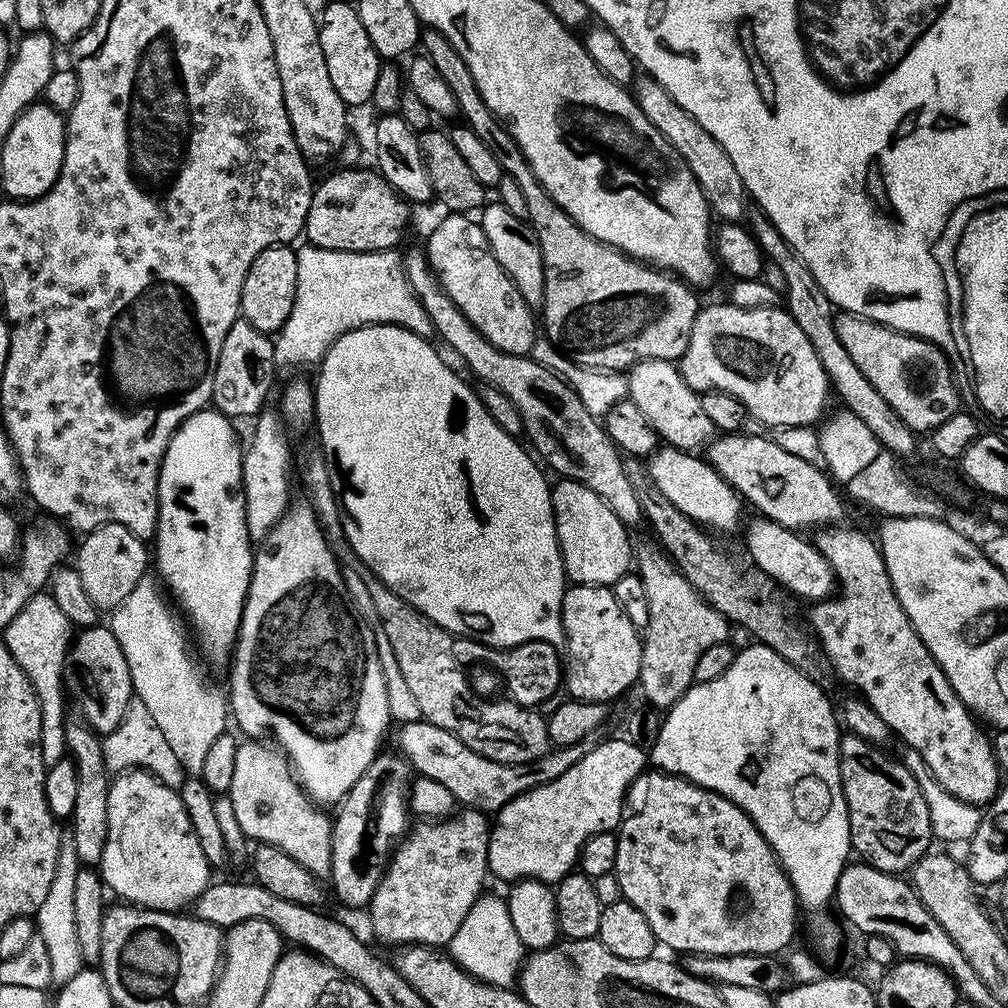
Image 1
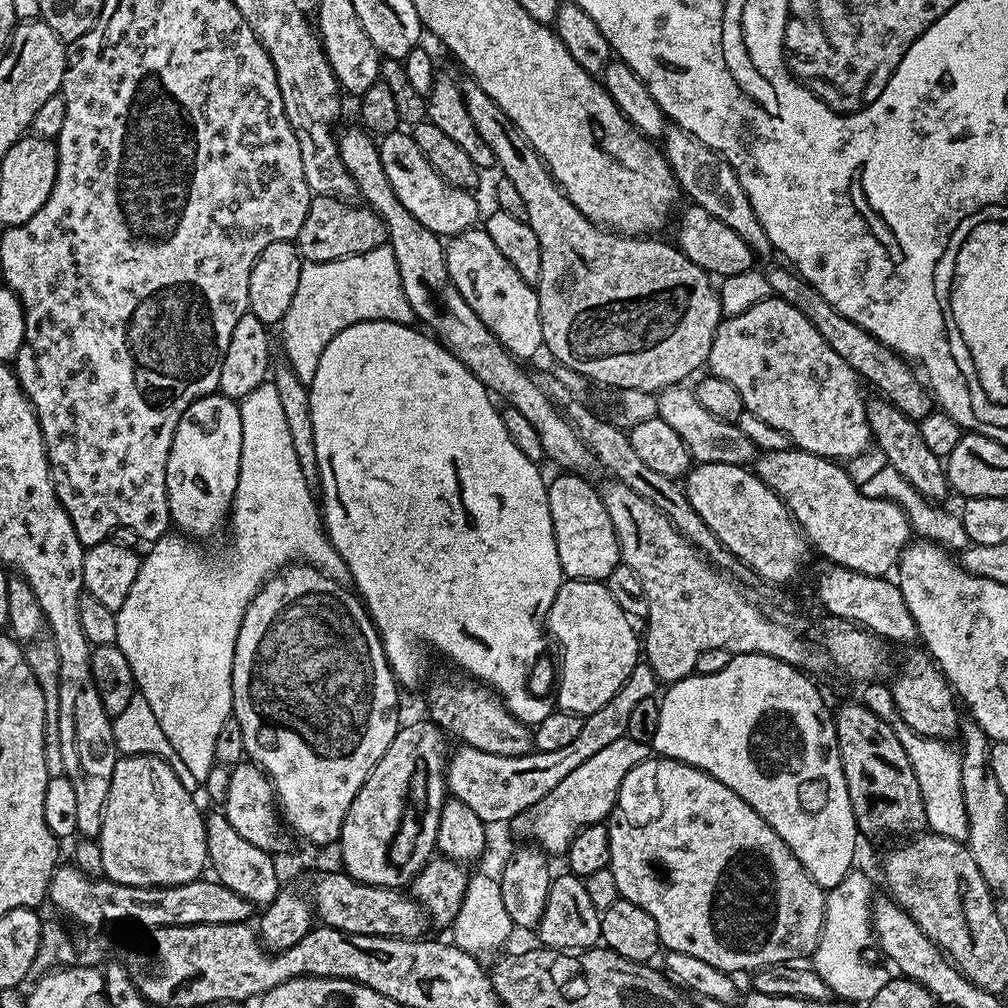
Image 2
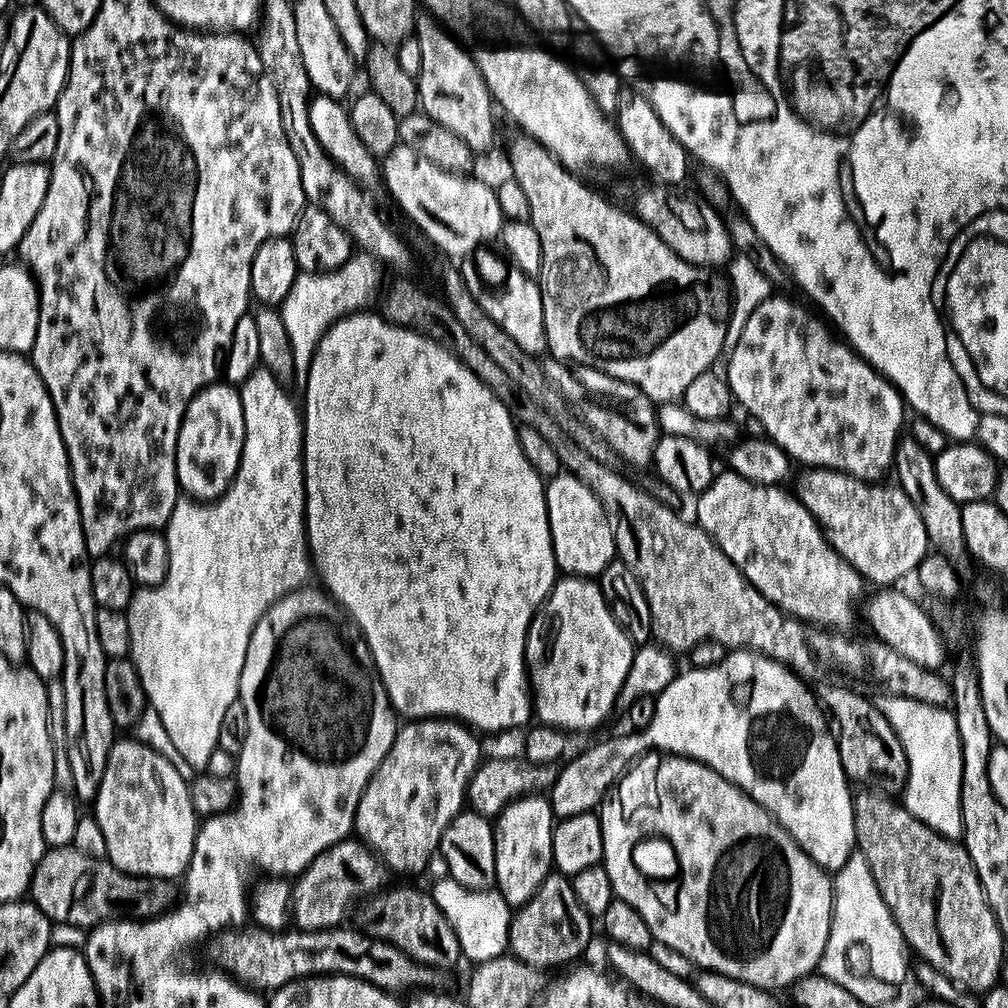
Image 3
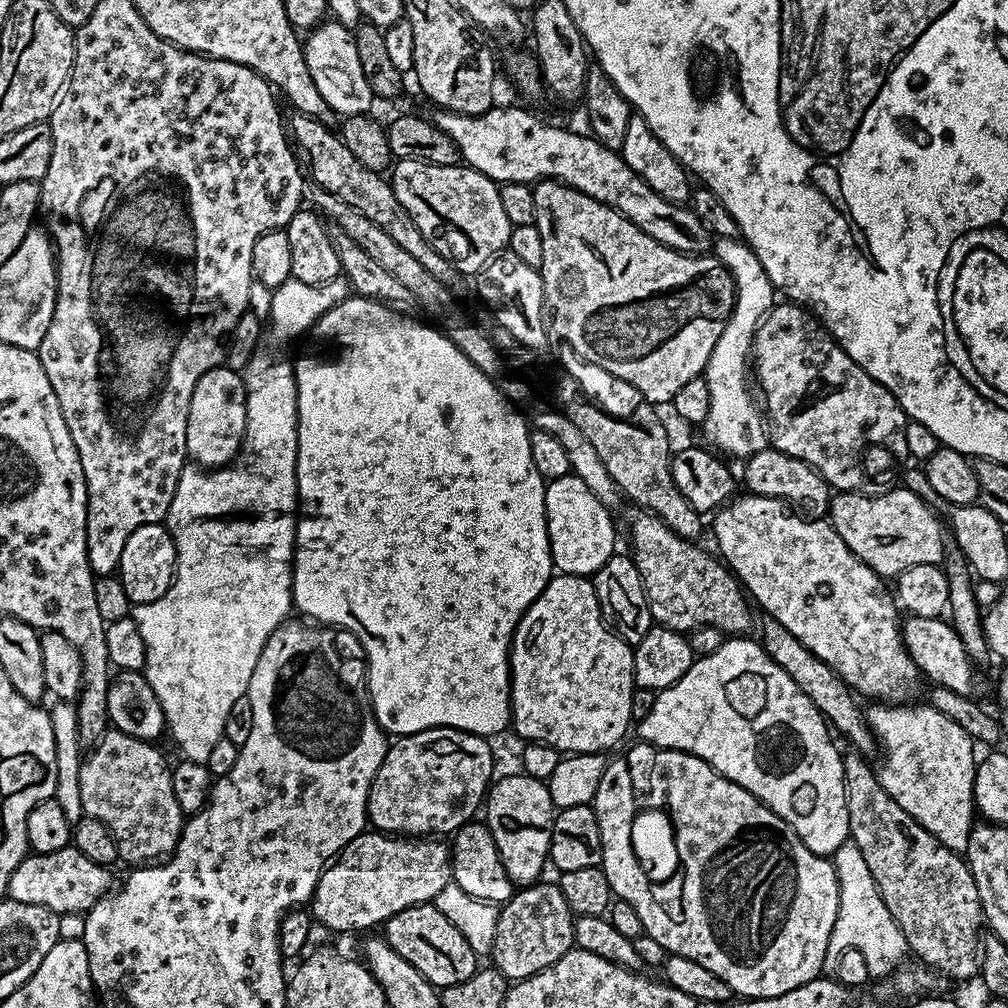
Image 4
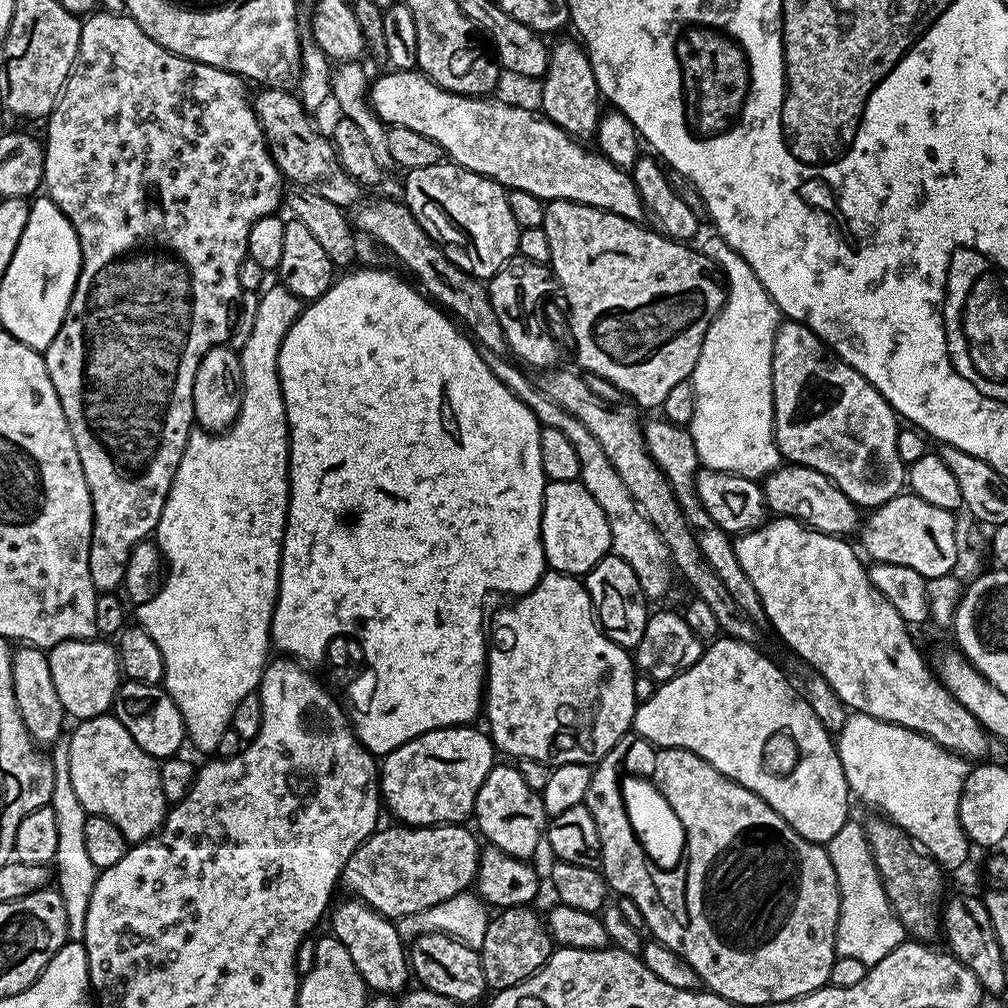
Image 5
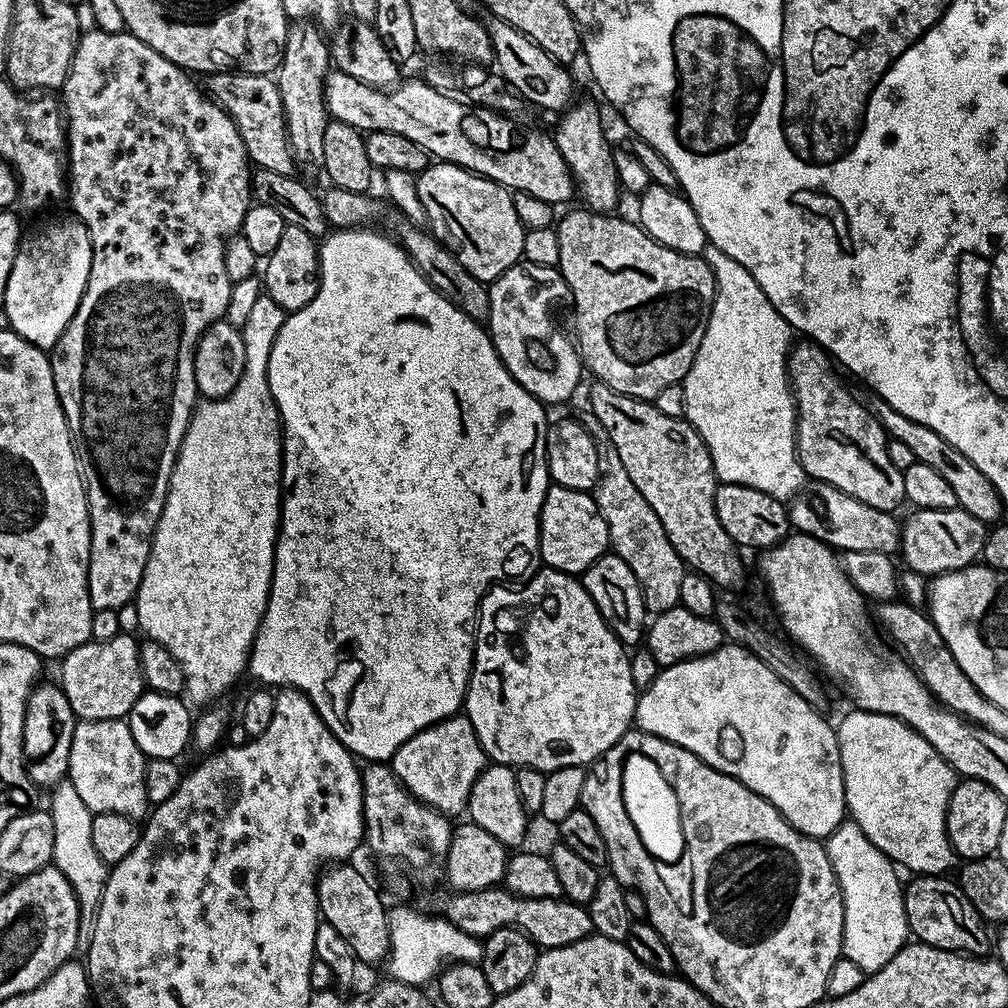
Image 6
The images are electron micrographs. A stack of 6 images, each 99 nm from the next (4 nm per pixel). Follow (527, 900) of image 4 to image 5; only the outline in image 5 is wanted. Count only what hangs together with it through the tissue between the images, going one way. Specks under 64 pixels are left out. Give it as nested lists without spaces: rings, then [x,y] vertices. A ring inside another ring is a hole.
[[[532,906],[506,908],[497,911],[489,919],[486,926],[486,938],[482,938],[482,946],[478,949],[482,971],[485,974],[485,982],[489,989],[499,990],[521,984],[523,980],[533,976],[552,956],[554,951],[552,934],[548,931],[547,923],[542,919],[542,916],[539,916],[534,909],[535,907]]]

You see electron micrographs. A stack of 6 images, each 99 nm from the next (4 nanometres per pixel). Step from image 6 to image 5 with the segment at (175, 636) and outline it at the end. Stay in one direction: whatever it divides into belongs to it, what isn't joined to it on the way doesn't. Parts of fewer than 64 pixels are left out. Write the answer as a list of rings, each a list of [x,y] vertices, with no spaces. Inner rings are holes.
[[[275,286],[276,288],[265,287],[263,291],[259,293],[260,301],[258,302],[258,314],[254,314],[254,334],[250,334],[250,342],[246,342],[246,346],[242,349],[242,363],[244,365],[244,397],[240,403],[240,413],[238,418],[231,424],[224,432],[217,432],[215,434],[211,432],[205,432],[203,430],[193,430],[188,436],[186,442],[186,450],[182,454],[182,462],[178,462],[178,470],[174,474],[172,479],[172,485],[168,491],[168,497],[166,502],[162,506],[162,514],[160,515],[160,521],[156,527],[154,533],[154,541],[160,548],[160,555],[163,563],[166,565],[166,575],[163,577],[160,589],[157,593],[146,602],[139,605],[135,609],[134,616],[137,616],[139,627],[146,630],[146,634],[150,634],[150,638],[154,638],[154,642],[158,642],[158,650],[162,650],[162,662],[164,663],[164,678],[162,681],[162,687],[174,698],[174,702],[178,706],[178,710],[182,714],[184,719],[184,730],[187,739],[190,744],[193,744],[200,752],[209,752],[208,754],[215,753],[218,742],[221,741],[222,734],[226,733],[232,726],[232,715],[234,709],[238,707],[238,702],[242,702],[242,698],[246,698],[246,694],[257,691],[260,687],[261,675],[269,663],[270,655],[270,641],[272,638],[272,615],[274,614],[274,606],[276,605],[276,591],[280,589],[280,555],[282,554],[282,546],[284,545],[284,527],[288,524],[288,419],[286,418],[286,406],[284,405],[284,399],[282,398],[282,386],[280,385],[280,375],[278,374],[278,354],[280,353],[280,347],[282,342],[286,338],[286,334],[290,330],[290,326],[294,326],[294,322],[302,311],[302,302],[294,294],[290,294],[290,290],[286,290],[282,286]]]

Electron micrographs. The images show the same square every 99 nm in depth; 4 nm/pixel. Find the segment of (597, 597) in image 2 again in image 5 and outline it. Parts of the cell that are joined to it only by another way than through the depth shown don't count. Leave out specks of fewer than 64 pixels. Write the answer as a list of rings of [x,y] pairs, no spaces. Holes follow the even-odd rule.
[[[545,571],[544,576],[537,584],[525,592],[523,596],[513,599],[509,608],[500,608],[490,616],[490,639],[486,644],[486,687],[482,701],[483,719],[488,719],[486,731],[492,737],[493,745],[500,748],[508,756],[516,756],[517,761],[537,760],[549,766],[566,763],[580,763],[589,766],[595,765],[595,760],[600,760],[624,735],[628,727],[633,727],[638,707],[634,698],[634,682],[637,673],[634,671],[634,660],[629,649],[619,648],[611,640],[604,629],[600,627],[592,600],[588,597],[588,590],[577,577],[568,576],[565,572]]]

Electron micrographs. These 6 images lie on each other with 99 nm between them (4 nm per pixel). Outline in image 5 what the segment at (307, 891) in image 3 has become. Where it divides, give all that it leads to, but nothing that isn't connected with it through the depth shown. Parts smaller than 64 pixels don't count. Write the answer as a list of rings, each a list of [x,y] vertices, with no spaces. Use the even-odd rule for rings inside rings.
[[[433,824],[431,828],[395,827],[381,827],[367,836],[354,854],[350,854],[350,862],[346,862],[340,875],[340,884],[348,891],[345,893],[369,904],[389,920],[399,922],[404,916],[430,910],[430,906],[438,906],[438,902],[446,902],[446,898],[454,898],[454,894],[473,887],[482,844],[471,827],[468,829],[464,824]]]

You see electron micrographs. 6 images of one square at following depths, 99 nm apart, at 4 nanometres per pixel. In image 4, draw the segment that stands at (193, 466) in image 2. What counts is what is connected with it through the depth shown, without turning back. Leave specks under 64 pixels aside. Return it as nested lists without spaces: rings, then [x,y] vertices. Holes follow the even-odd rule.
[[[227,366],[206,370],[206,374],[198,378],[194,394],[190,394],[190,410],[186,418],[188,460],[204,470],[231,465],[241,451],[246,429],[248,419],[243,375]]]

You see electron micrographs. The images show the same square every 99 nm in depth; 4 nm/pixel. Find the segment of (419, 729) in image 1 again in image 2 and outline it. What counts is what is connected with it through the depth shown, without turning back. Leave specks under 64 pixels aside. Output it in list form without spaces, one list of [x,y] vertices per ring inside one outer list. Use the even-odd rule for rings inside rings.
[[[638,662],[634,670],[622,682],[618,694],[602,706],[602,710],[594,710],[594,714],[583,717],[582,730],[578,730],[578,738],[570,742],[570,746],[562,746],[559,750],[545,752],[531,751],[521,756],[503,756],[502,754],[486,754],[486,750],[478,750],[469,744],[460,744],[457,752],[446,760],[446,788],[455,799],[466,802],[474,814],[486,826],[492,824],[507,825],[515,816],[523,812],[531,812],[562,778],[567,778],[573,770],[578,770],[582,762],[594,758],[598,750],[610,746],[610,742],[625,739],[630,726],[630,714],[638,707],[642,698],[656,696],[658,681],[654,670],[650,670],[647,662]]]

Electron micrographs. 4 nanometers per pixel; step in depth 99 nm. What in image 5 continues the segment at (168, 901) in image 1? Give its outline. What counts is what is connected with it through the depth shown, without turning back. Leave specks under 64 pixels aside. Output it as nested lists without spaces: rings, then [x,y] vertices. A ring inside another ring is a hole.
[[[115,714],[81,720],[67,737],[70,754],[70,783],[85,812],[110,818],[128,840],[129,845],[149,840],[164,825],[169,803],[162,794],[159,763],[118,722]]]

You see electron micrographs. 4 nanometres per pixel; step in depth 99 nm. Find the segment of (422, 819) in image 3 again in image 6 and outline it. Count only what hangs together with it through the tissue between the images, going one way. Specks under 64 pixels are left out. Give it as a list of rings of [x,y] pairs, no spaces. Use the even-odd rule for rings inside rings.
[[[457,714],[414,734],[394,753],[390,767],[414,798],[449,818],[456,818],[467,809],[474,782],[486,767],[486,757],[467,715]]]

